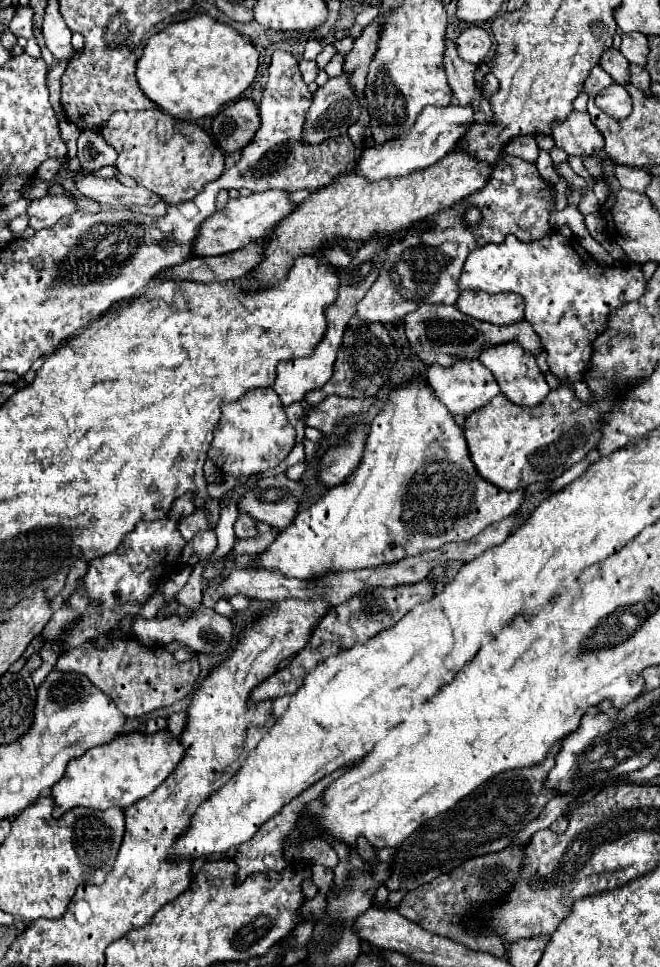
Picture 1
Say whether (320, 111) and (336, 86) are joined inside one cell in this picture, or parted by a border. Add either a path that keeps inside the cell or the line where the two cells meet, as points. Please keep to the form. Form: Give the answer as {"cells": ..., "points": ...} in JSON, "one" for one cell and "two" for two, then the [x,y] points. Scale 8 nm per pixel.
{"cells":"one","points":[[321,96]]}

